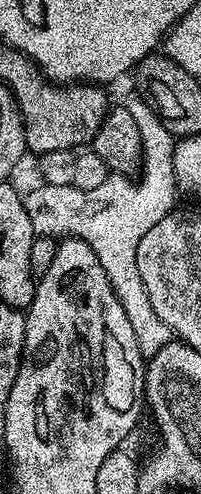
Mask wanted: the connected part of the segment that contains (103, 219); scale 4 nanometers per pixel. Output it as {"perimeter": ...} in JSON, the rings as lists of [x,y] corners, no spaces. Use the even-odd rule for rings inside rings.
{"perimeter":[[[133,98],[125,100],[124,106],[128,113],[132,113],[140,129],[142,165],[137,176],[138,183],[117,173],[109,175],[97,189],[43,183],[42,187],[24,196],[24,209],[28,209],[35,236],[73,237],[92,245],[92,253],[96,253],[120,305],[124,305],[124,313],[128,313],[138,348],[143,356],[149,357],[172,341],[172,332],[164,321],[160,321],[160,317],[156,317],[156,309],[152,309],[152,301],[148,301],[148,293],[144,289],[144,281],[140,281],[140,269],[136,265],[136,249],[140,237],[144,237],[152,225],[164,221],[169,211],[175,210],[174,198],[179,198],[180,192],[174,168],[175,135],[164,129],[159,119],[155,119],[154,110],[145,99]]]}

